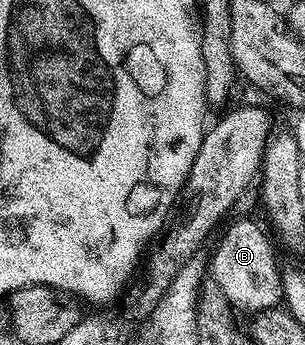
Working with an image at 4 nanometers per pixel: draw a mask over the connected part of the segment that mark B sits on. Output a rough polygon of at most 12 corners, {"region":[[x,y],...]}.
{"region":[[234,219],[209,255],[236,312],[283,299],[281,263],[261,224]]}

